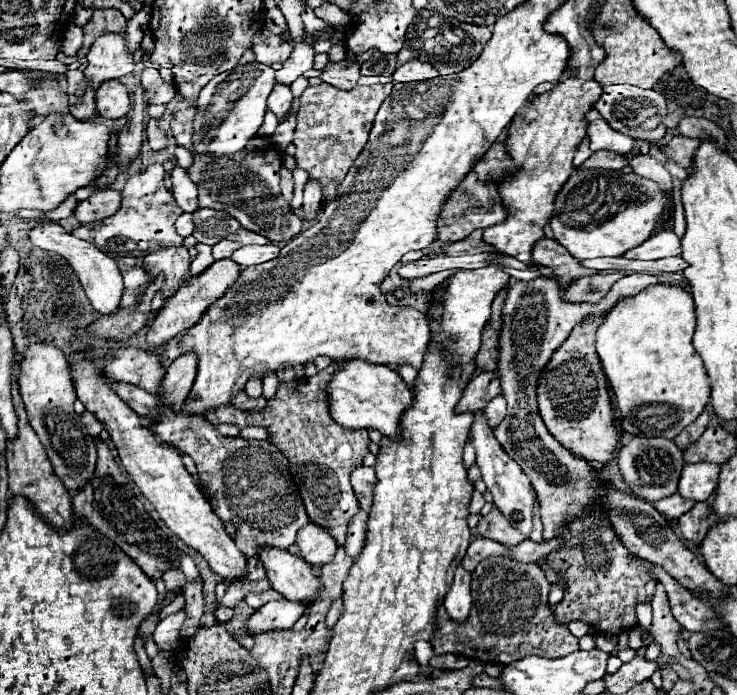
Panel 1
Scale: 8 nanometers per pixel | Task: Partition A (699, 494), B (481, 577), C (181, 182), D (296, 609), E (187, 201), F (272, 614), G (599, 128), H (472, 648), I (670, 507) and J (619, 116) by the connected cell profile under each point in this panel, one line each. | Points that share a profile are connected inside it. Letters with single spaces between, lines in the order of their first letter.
A
B H
C E
D F
G
I
J

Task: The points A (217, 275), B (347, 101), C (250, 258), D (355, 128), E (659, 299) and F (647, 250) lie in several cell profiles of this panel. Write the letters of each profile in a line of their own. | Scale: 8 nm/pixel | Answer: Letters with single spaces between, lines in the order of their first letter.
A
B D
C
E
F

